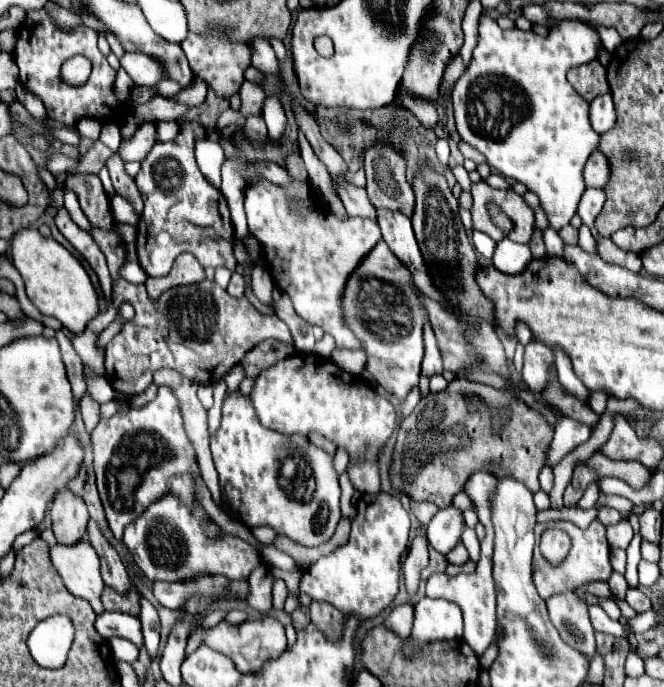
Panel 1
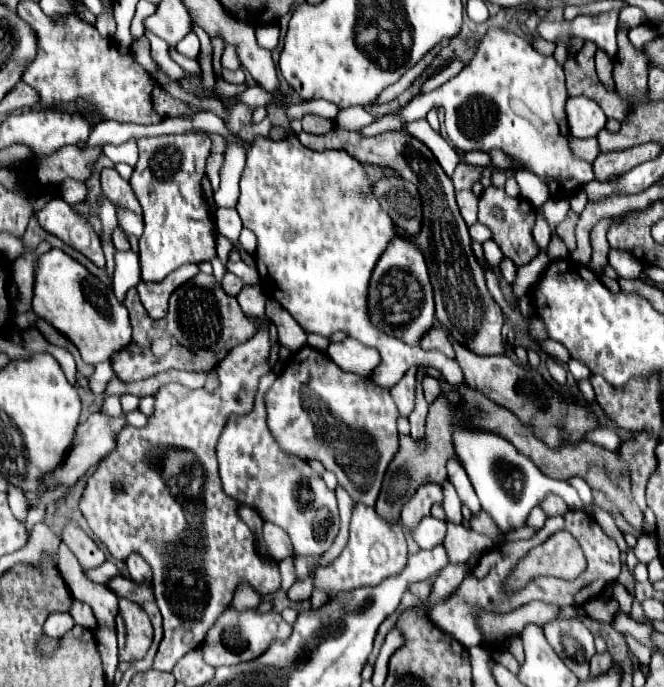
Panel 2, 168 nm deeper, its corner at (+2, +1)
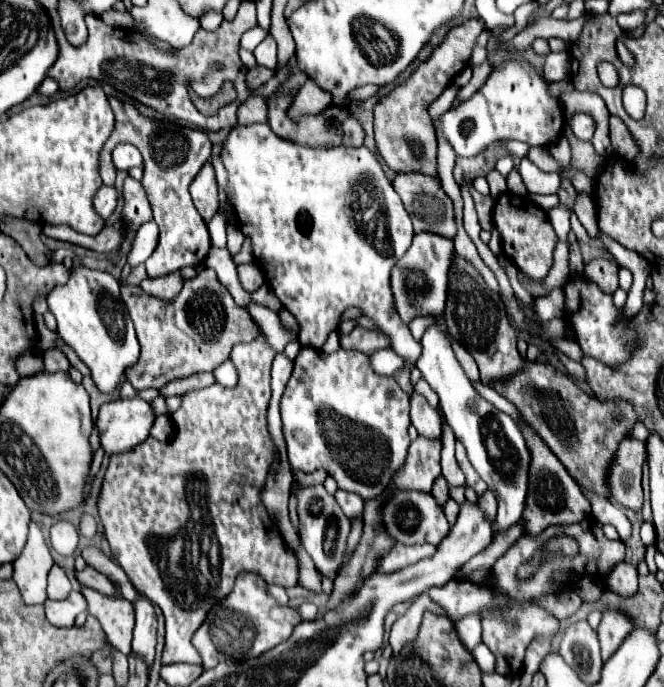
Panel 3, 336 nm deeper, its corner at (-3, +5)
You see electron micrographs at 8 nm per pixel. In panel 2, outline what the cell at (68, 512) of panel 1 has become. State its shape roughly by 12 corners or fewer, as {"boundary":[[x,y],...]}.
{"boundary":[[76,522],[64,526],[62,540],[84,570],[106,560],[104,552]]}

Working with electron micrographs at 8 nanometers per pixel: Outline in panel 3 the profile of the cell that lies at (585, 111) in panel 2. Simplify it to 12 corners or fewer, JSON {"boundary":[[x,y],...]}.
{"boundary":[[575,112],[571,130],[579,140],[591,140],[595,120],[589,114]]}

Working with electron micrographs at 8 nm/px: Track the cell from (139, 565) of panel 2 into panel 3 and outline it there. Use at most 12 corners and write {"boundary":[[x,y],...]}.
{"boundary":[[137,592],[133,652],[151,666],[157,618],[147,596]]}

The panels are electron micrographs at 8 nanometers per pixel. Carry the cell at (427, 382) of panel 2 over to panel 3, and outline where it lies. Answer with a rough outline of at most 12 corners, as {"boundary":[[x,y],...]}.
{"boundary":[[425,378],[415,384],[415,390],[437,408],[437,394],[429,388]]}

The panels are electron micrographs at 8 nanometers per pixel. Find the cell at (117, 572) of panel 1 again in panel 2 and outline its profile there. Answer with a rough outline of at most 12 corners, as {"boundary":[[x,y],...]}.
{"boundary":[[120,600],[119,662],[144,658],[152,624],[138,604]]}

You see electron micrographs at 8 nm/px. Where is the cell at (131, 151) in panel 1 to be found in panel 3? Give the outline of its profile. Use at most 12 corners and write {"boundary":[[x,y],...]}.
{"boundary":[[119,144],[113,150],[117,170],[141,166],[143,158],[131,144]]}

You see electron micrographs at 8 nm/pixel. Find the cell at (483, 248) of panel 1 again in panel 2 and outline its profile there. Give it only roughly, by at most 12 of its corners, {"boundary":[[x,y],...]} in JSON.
{"boundary":[[494,240],[484,242],[484,256],[492,268],[504,258]]}

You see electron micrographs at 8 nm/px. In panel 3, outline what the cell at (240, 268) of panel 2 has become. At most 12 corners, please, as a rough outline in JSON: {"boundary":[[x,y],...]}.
{"boundary":[[221,212],[207,224],[211,244],[225,248],[225,216]]}

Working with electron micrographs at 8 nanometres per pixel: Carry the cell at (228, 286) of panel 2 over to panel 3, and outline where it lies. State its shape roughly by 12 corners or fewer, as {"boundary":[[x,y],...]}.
{"boundary":[[239,264],[241,286],[255,292],[265,284],[263,272],[253,264]]}

